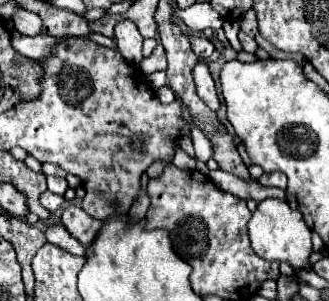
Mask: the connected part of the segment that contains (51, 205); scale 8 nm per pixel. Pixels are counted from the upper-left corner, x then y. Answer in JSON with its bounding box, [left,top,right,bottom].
[40,191,64,213]

